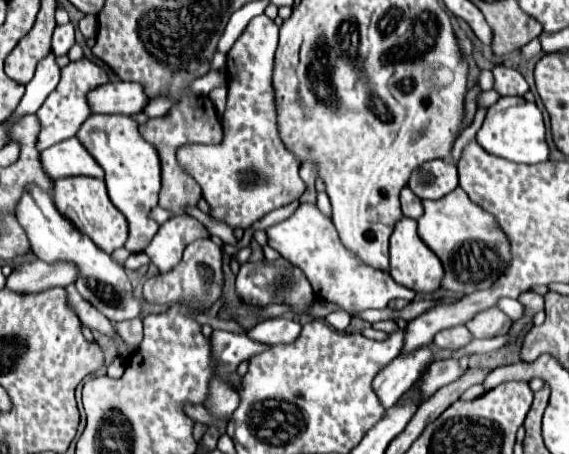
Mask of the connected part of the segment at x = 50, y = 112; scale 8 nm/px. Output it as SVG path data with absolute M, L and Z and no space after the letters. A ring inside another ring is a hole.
M81 59L75 63L69 63L67 67L61 69L61 81L55 87L55 91L45 99L45 103L41 105L41 109L35 113L39 119L39 137L37 137L37 149L43 151L59 141L65 141L69 137L75 137L75 133L79 131L81 123L91 115L91 109L87 105L87 93L91 89L95 89L97 85L107 83L107 73L91 63L89 59Z

